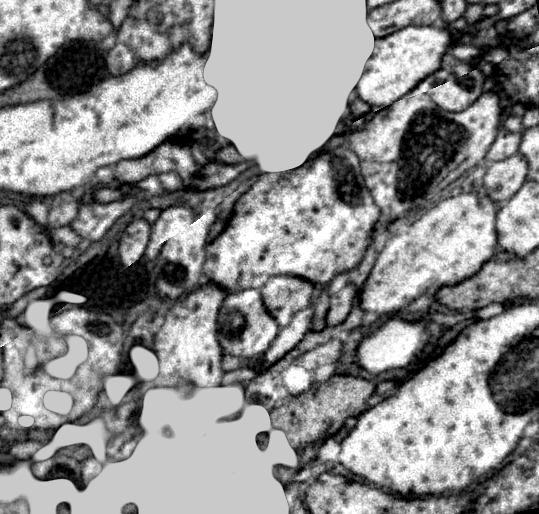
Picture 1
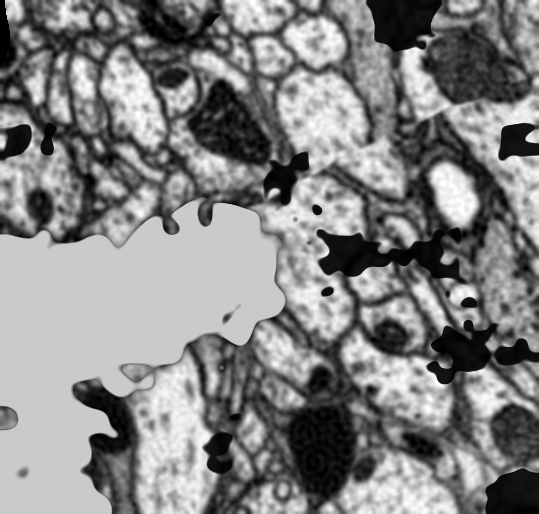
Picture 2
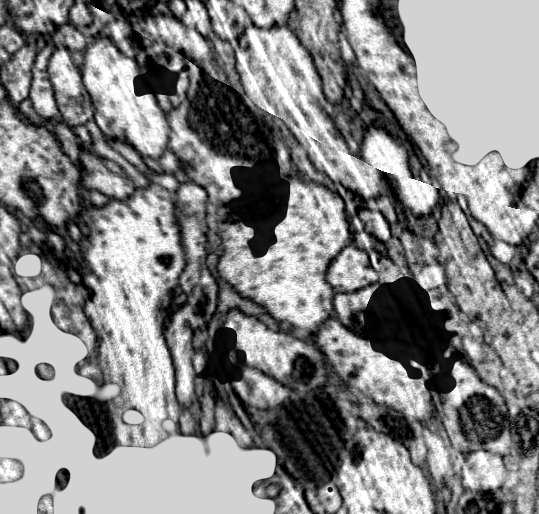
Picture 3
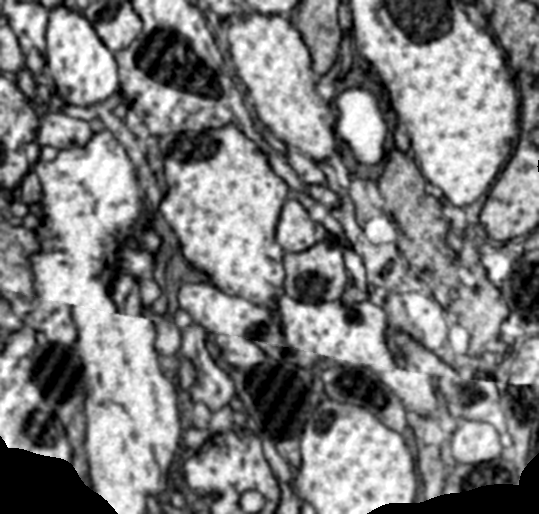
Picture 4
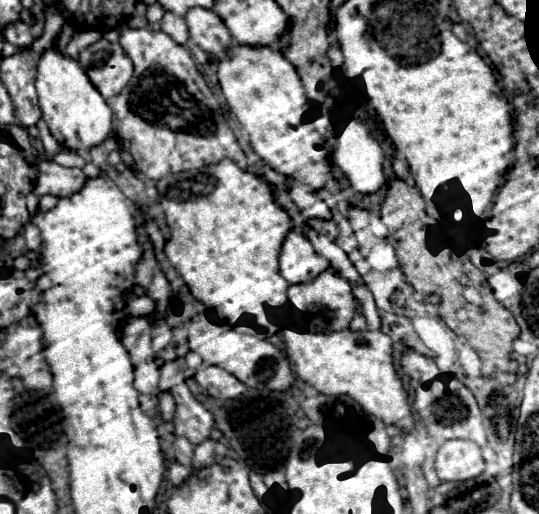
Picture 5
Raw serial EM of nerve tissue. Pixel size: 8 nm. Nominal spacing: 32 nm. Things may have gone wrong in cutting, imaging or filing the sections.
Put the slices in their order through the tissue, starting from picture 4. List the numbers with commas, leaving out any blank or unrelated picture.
4, 5, 1, 3, 2

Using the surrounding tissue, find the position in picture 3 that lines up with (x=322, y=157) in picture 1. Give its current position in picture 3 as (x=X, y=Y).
(x=221, y=230)

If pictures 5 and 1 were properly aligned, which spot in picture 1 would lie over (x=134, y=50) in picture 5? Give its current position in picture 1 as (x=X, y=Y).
(x=474, y=110)

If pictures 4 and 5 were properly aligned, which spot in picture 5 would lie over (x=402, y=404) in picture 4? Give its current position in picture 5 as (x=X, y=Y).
(x=383, y=425)

